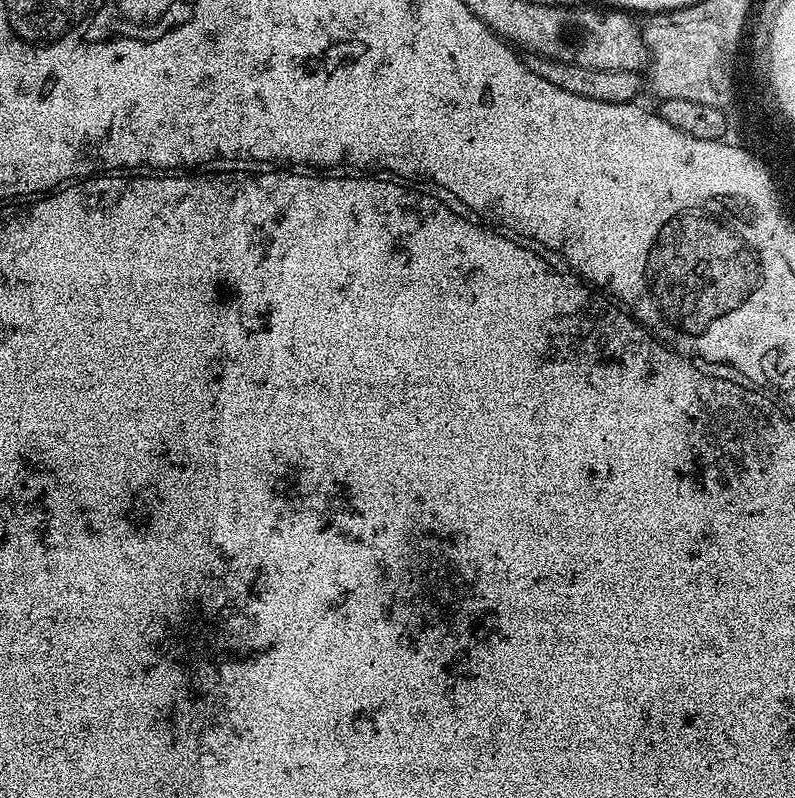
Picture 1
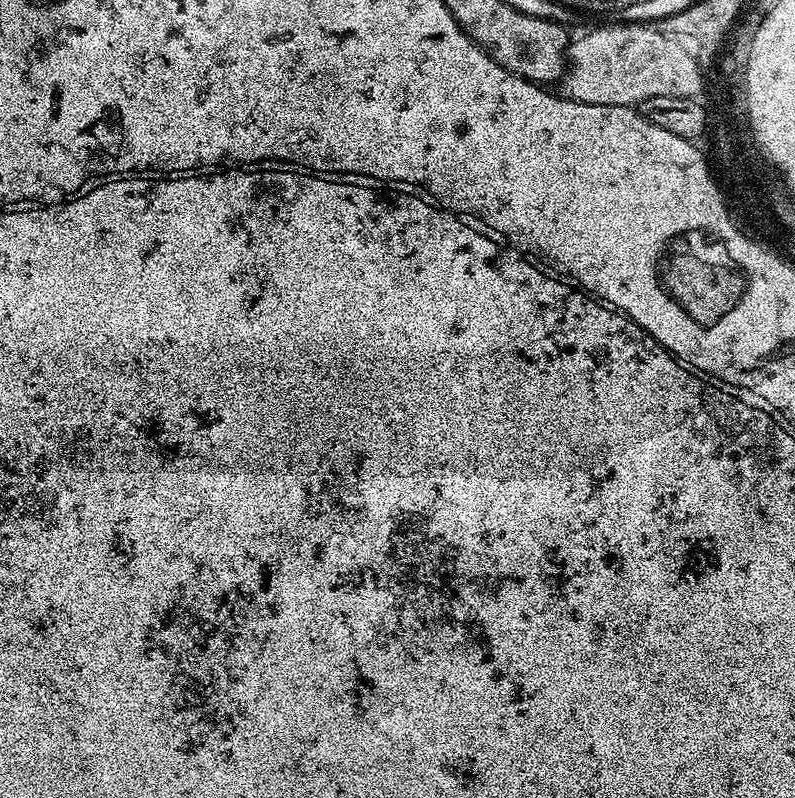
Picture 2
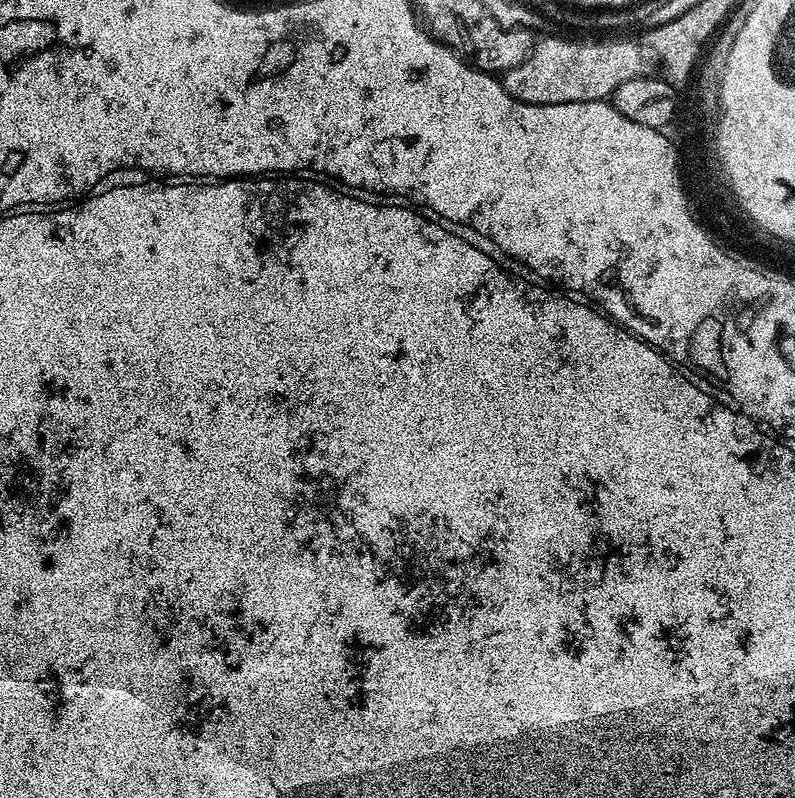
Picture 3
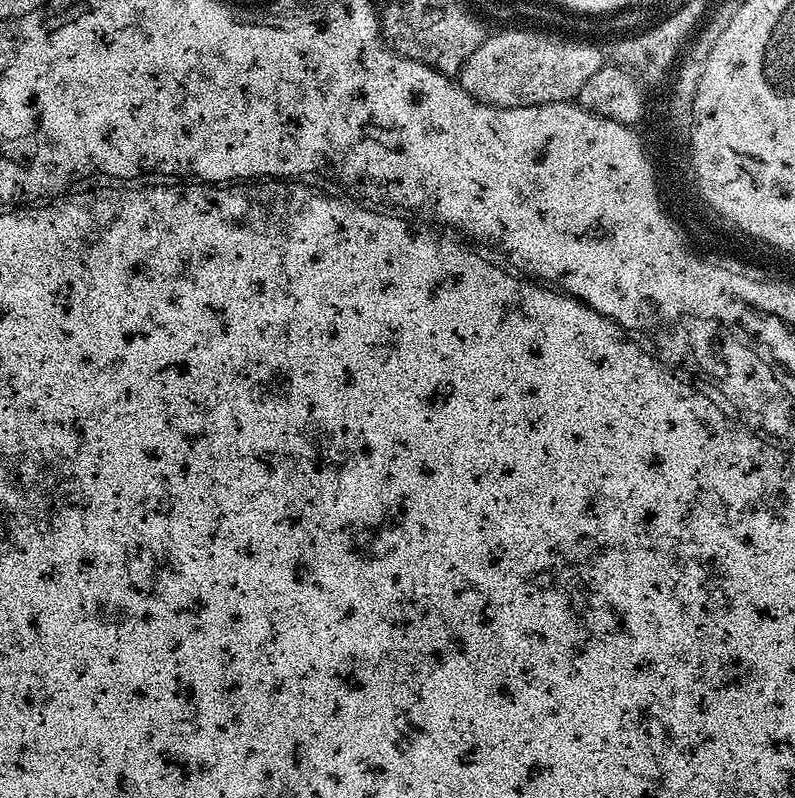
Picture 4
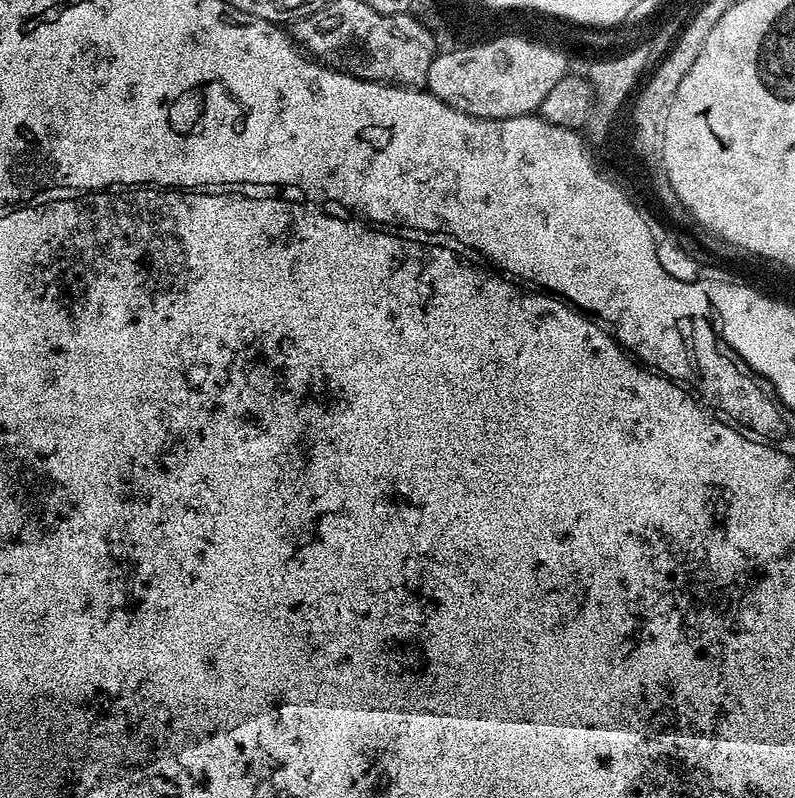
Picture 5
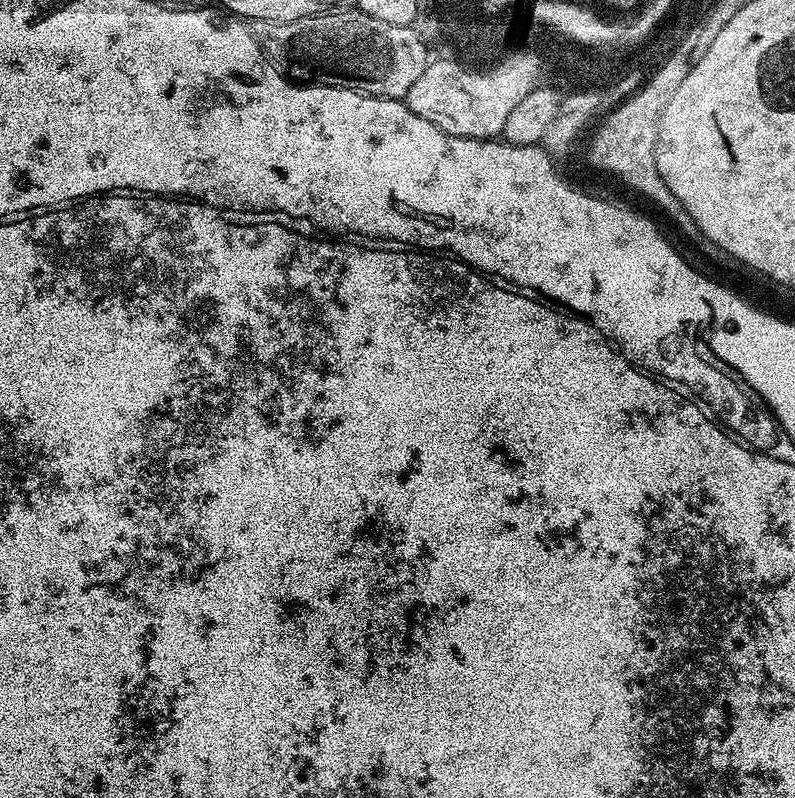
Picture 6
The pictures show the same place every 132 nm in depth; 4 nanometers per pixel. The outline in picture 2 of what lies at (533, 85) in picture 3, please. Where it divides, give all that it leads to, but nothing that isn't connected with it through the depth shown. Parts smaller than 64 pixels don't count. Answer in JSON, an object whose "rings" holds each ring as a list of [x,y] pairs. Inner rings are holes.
{"rings":[[[608,24],[571,41],[563,76],[558,81],[559,95],[565,100],[590,106],[622,106],[630,108],[646,102],[646,62],[652,62],[652,50],[658,46],[656,30],[644,30],[640,24]]]}

